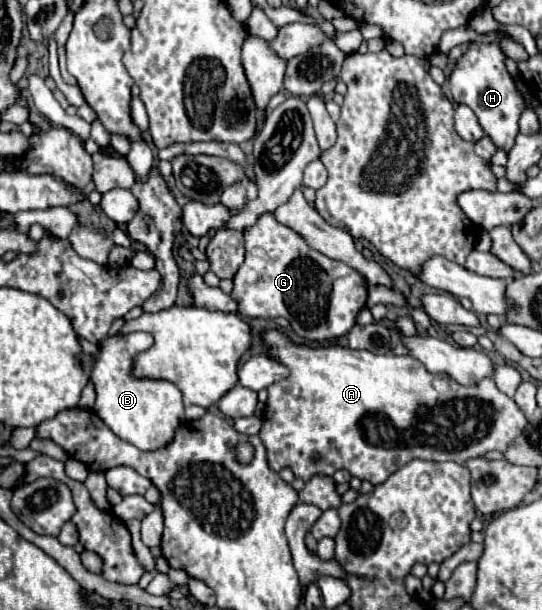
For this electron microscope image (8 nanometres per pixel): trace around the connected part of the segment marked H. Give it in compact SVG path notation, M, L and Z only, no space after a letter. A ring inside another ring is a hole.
M471 43L469 51L457 59L457 67L451 73L449 83L451 83L453 99L457 103L469 105L475 111L485 135L491 137L495 147L509 151L513 147L515 135L519 133L517 121L525 109L525 101L519 95L519 91L515 89L515 81L507 73L503 59L505 59L505 55L499 49L499 45L495 45L495 43L489 43L489 45Z

